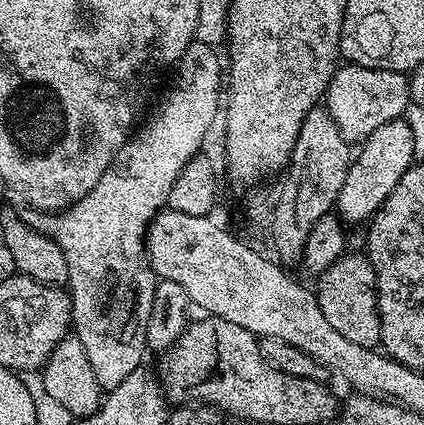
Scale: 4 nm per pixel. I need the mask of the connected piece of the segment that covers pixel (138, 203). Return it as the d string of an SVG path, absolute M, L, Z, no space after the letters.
M193 41L190 47L186 47L186 51L181 55L180 60L174 66L176 74L172 77L172 86L164 93L164 98L156 105L156 110L143 118L142 124L129 136L124 142L124 146L114 155L114 159L110 163L110 167L106 167L106 171L102 175L102 179L98 179L98 183L94 183L94 187L82 198L76 201L67 209L57 212L56 217L46 226L46 232L53 241L58 243L58 247L62 247L62 255L66 255L66 267L68 268L67 290L72 299L72 329L74 335L82 343L82 347L86 347L86 359L90 359L90 367L94 367L94 379L98 379L101 390L107 391L118 387L118 383L122 383L122 379L126 379L126 375L130 375L130 371L141 368L145 364L144 353L148 349L148 340L146 339L146 323L152 314L152 304L154 303L154 291L156 290L157 275L152 270L152 264L148 261L148 251L146 248L146 238L148 236L148 226L158 214L167 206L168 196L170 195L170 187L174 187L174 179L178 179L182 167L186 167L186 163L190 163L190 159L194 159L201 152L200 149L204 145L204 140L208 137L208 132L212 129L212 124L217 124L218 114L222 109L222 57L220 65L220 57L215 48L201 41Z

